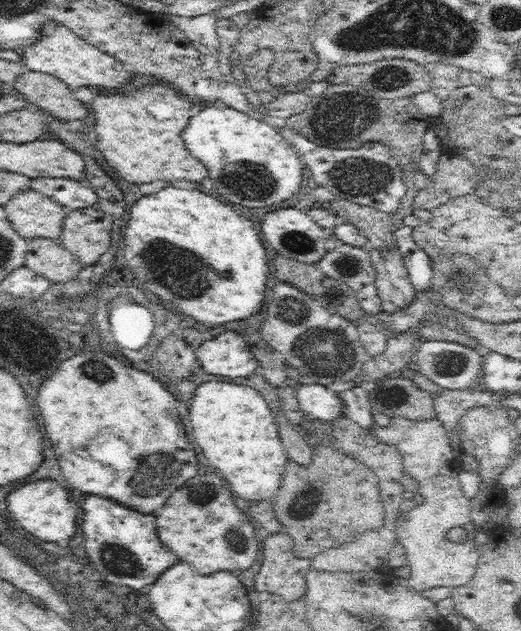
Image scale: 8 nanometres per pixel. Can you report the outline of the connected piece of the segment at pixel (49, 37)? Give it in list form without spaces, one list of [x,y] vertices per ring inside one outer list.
[[[43,20],[38,27],[38,36],[31,43],[17,48],[16,52],[28,70],[53,75],[68,85],[70,91],[80,86],[113,90],[130,78],[129,67],[114,55],[90,44],[83,36],[55,20]]]

